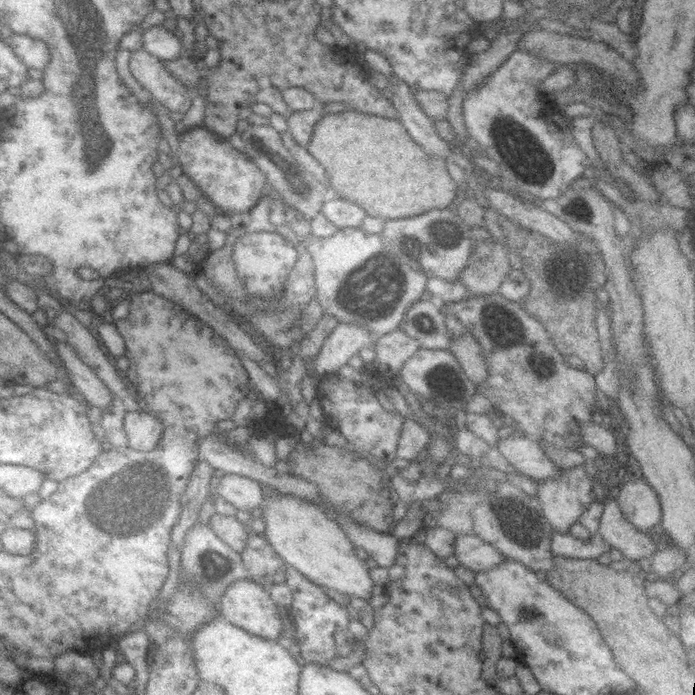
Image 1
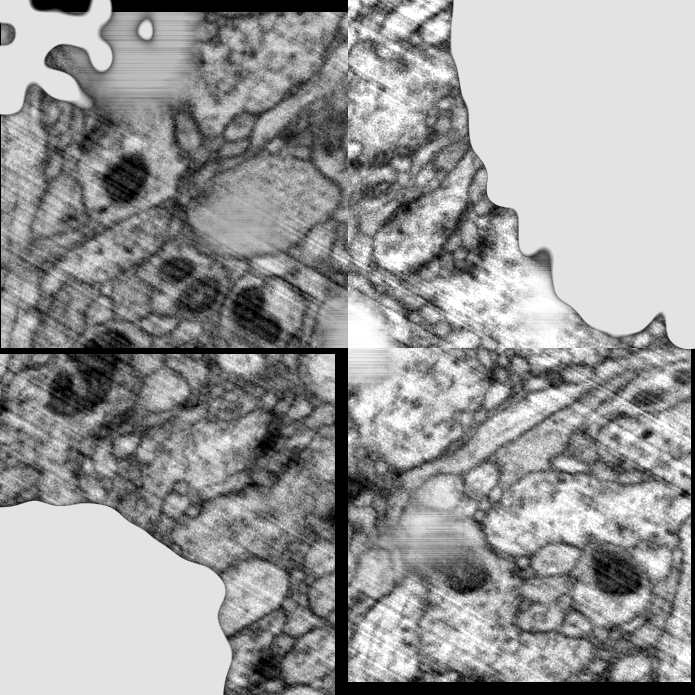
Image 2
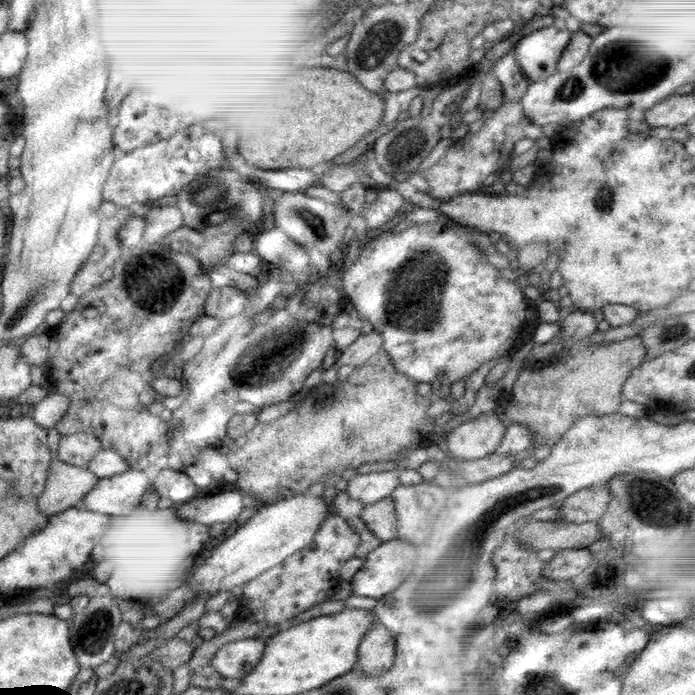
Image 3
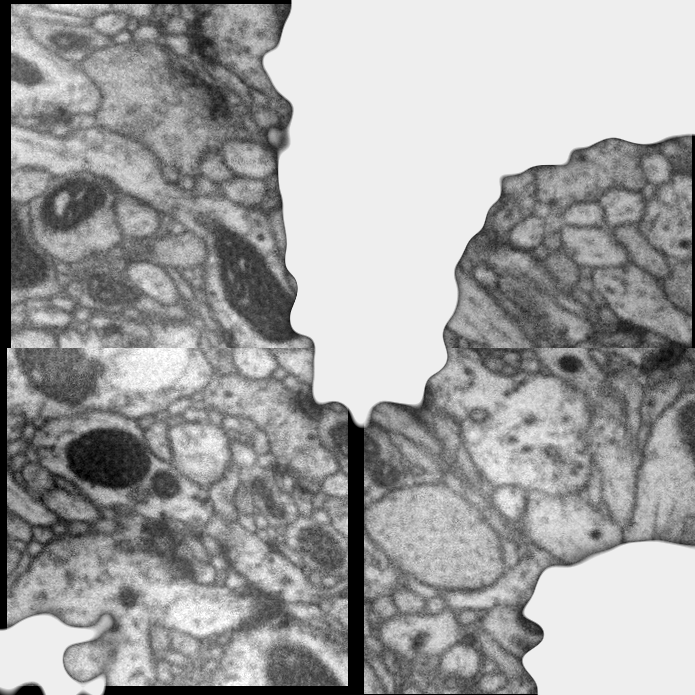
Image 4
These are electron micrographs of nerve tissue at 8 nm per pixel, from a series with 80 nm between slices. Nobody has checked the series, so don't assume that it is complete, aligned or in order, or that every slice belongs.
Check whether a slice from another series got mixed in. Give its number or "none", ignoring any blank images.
none

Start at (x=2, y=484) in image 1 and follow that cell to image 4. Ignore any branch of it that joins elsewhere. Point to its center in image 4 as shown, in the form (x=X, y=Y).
(x=138, y=219)

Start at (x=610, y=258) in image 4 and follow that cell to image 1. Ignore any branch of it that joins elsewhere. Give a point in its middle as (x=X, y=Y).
(x=469, y=552)

